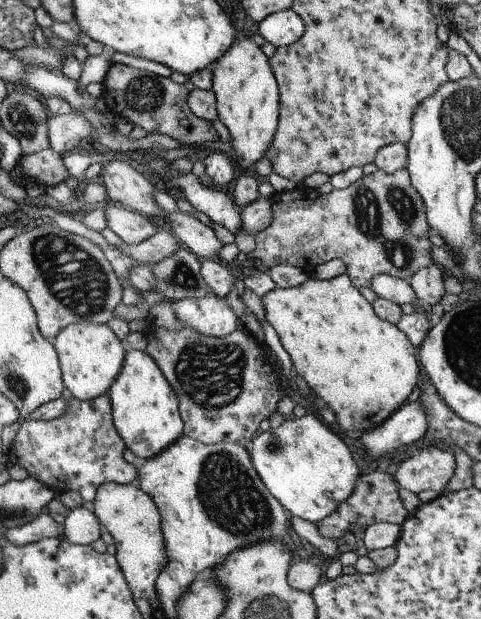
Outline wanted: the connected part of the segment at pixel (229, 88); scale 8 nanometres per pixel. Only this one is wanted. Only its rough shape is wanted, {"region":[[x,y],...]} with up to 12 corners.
{"region":[[241,33],[212,66],[219,119],[249,172],[278,125],[270,59]]}

